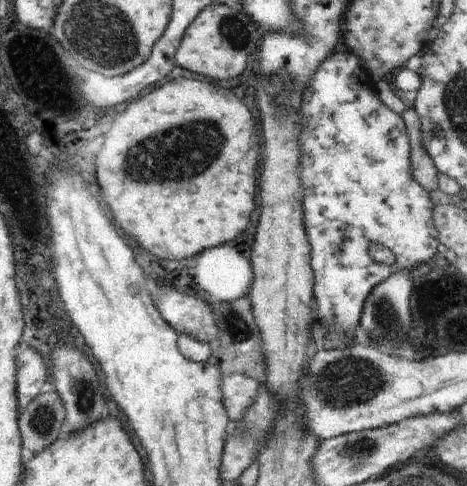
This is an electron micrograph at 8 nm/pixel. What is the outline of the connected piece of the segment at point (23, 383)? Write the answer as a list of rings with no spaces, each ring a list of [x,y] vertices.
[[[24,348],[18,354],[20,370],[18,370],[18,402],[24,408],[28,402],[39,395],[44,382],[48,382],[48,368],[44,364],[43,355],[33,348]]]

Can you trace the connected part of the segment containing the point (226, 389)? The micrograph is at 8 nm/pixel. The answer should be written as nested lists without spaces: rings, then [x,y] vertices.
[[[243,374],[222,375],[221,400],[231,424],[244,418],[244,412],[254,404],[260,383]]]

